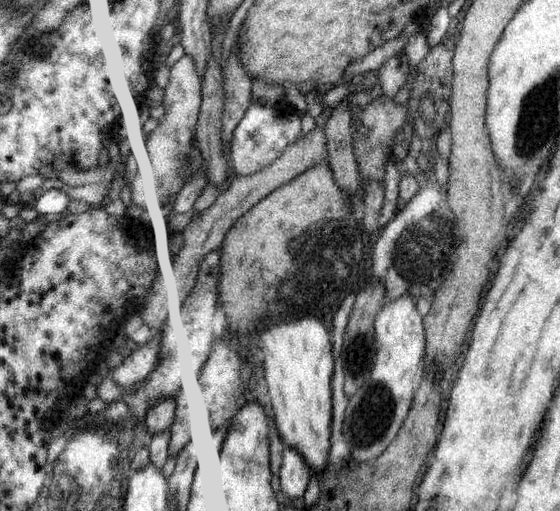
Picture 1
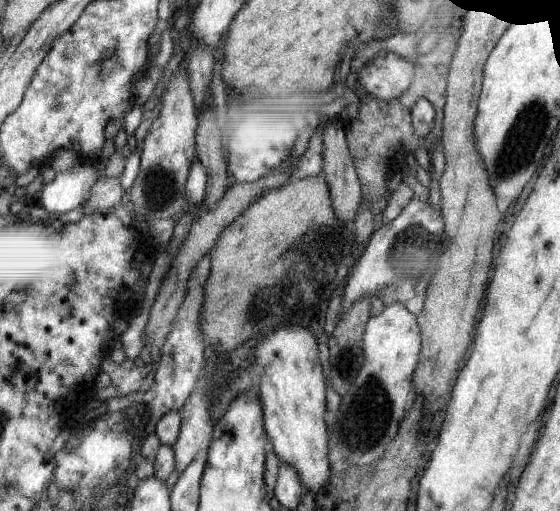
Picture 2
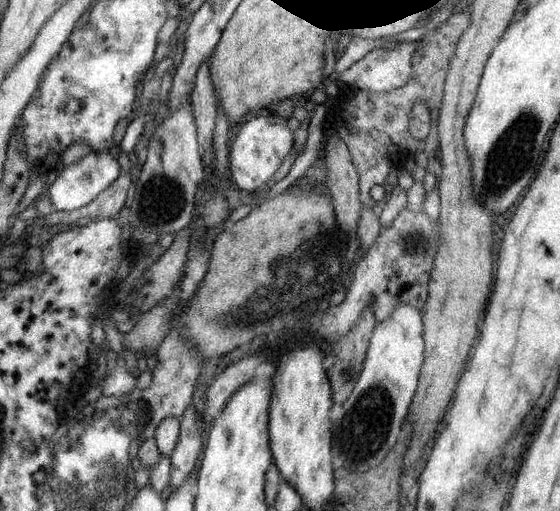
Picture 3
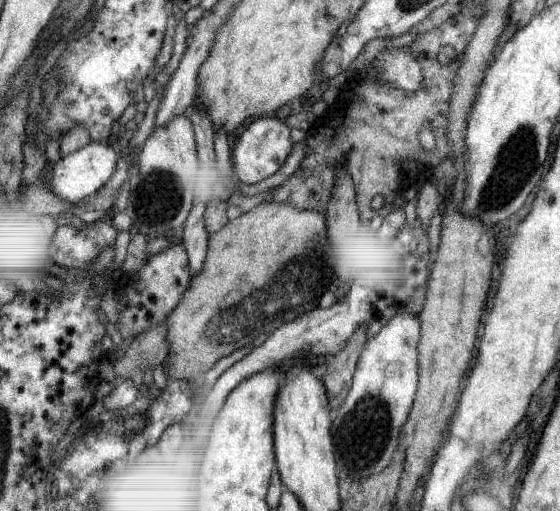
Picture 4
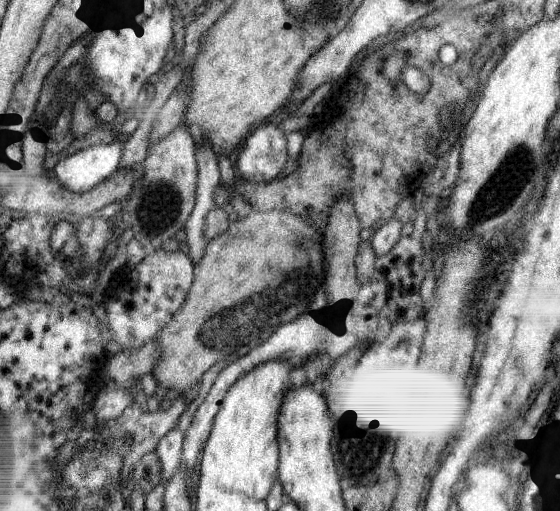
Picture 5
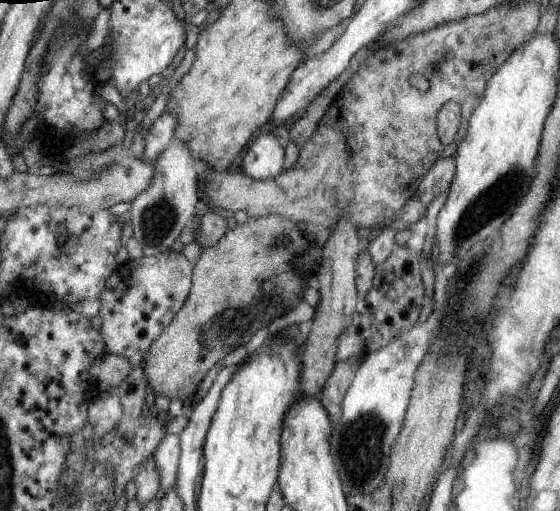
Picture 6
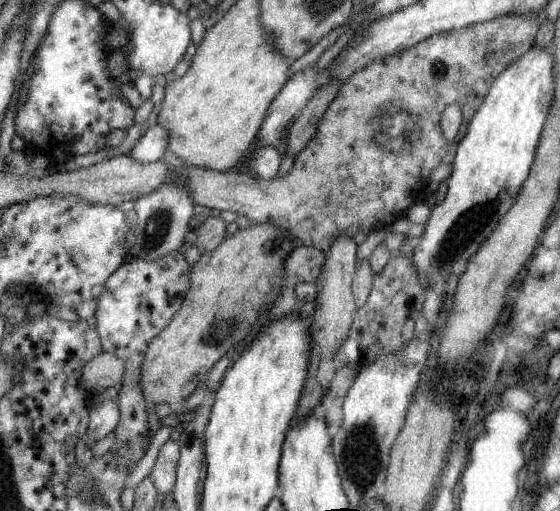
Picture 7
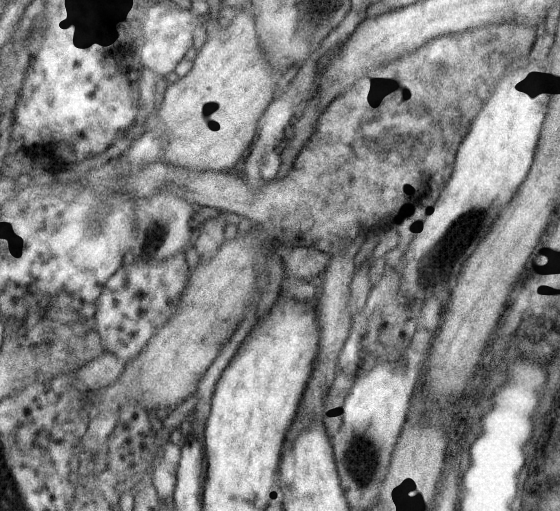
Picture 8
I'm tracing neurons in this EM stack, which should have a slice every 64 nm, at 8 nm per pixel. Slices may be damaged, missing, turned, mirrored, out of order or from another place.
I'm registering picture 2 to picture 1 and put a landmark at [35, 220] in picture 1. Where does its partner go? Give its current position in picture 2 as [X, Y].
[40, 221]

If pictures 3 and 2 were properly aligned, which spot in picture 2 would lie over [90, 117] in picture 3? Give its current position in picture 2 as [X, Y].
[82, 116]

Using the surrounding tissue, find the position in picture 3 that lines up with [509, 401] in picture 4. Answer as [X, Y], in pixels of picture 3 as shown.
[509, 393]

